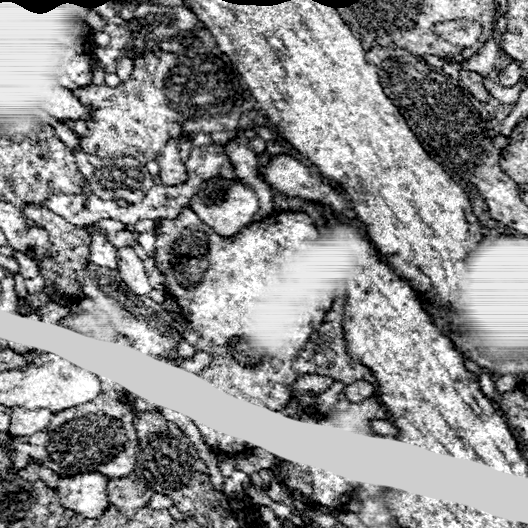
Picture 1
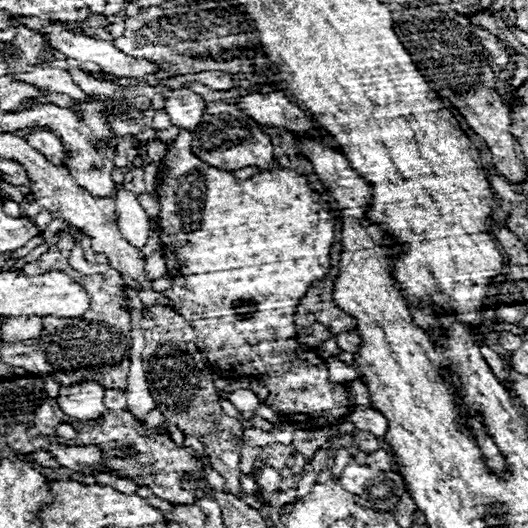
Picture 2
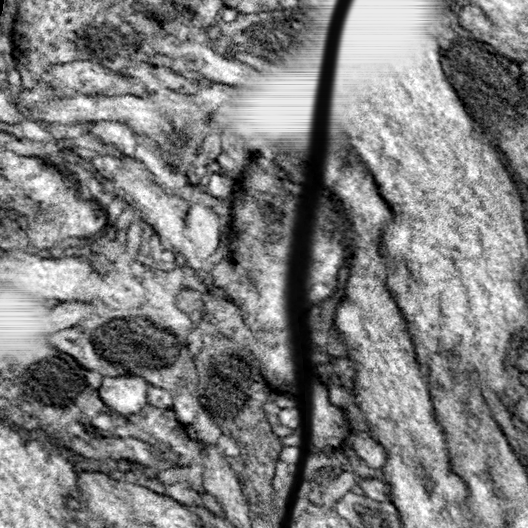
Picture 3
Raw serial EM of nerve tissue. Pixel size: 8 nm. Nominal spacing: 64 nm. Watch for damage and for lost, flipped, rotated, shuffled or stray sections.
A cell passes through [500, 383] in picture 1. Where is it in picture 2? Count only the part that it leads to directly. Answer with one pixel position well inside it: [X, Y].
[510, 342]

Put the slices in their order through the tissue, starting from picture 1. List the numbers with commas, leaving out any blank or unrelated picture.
1, 2, 3

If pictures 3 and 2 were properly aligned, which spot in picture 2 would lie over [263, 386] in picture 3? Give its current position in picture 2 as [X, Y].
[208, 373]

